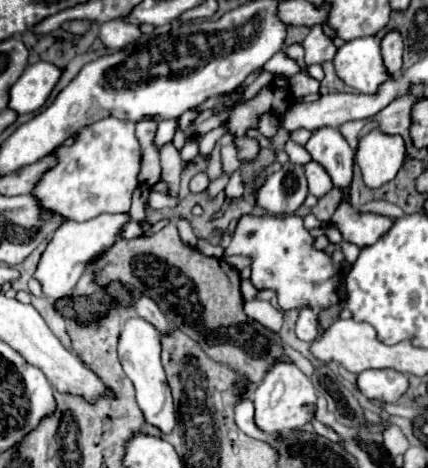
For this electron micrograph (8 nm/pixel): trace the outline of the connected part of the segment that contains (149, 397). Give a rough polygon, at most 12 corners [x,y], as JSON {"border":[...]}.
{"border":[[127,320],[119,360],[145,420],[163,434],[175,406],[161,368],[161,336]]}

